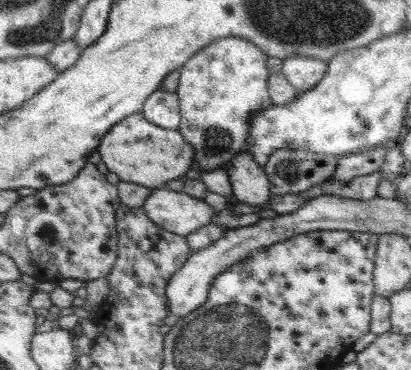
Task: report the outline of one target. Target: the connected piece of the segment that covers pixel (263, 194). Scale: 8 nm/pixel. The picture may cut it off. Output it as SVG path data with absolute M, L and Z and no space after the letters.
M248 151L231 159L227 169L233 184L233 196L239 201L258 207L267 207L271 199L270 179L267 172Z

